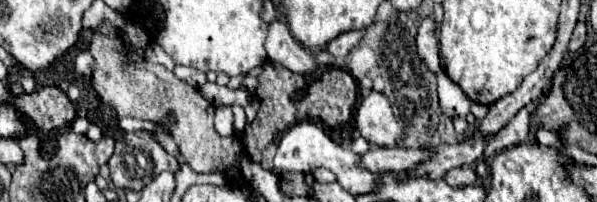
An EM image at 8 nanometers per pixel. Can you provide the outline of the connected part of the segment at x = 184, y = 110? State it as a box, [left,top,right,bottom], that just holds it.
[89,20,245,184]

